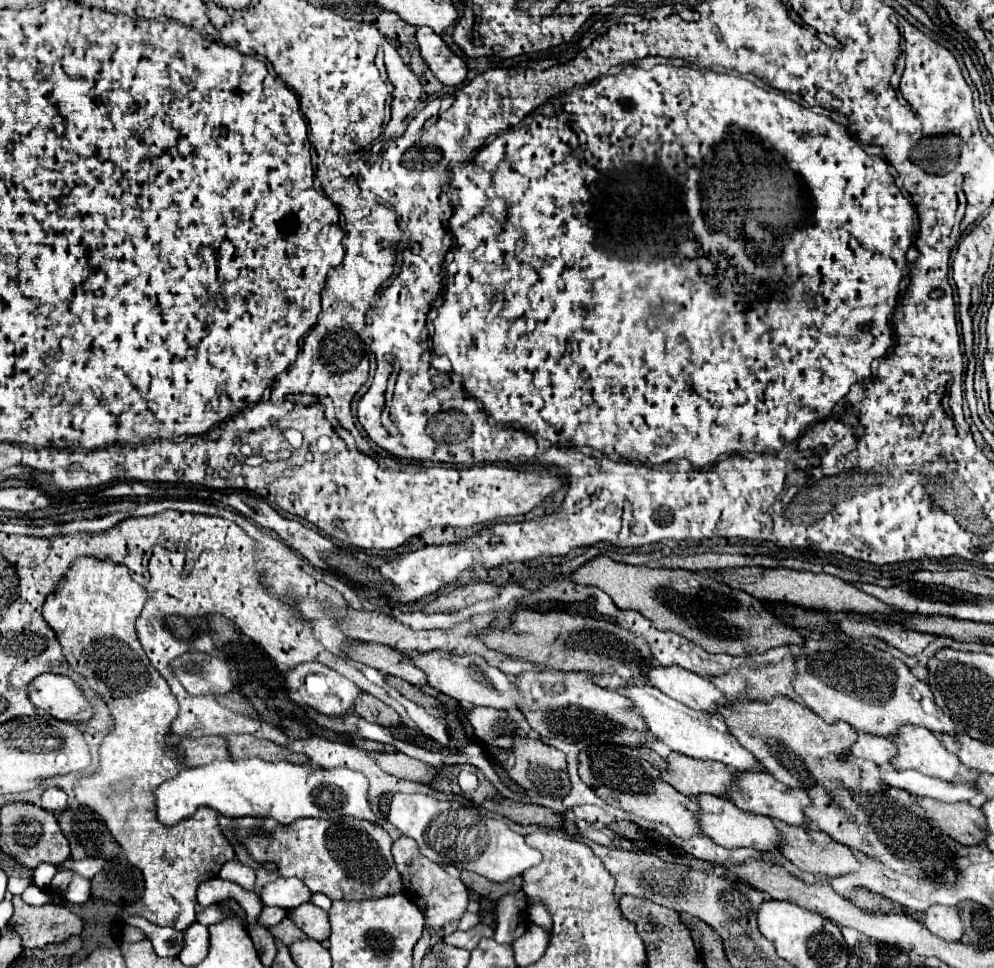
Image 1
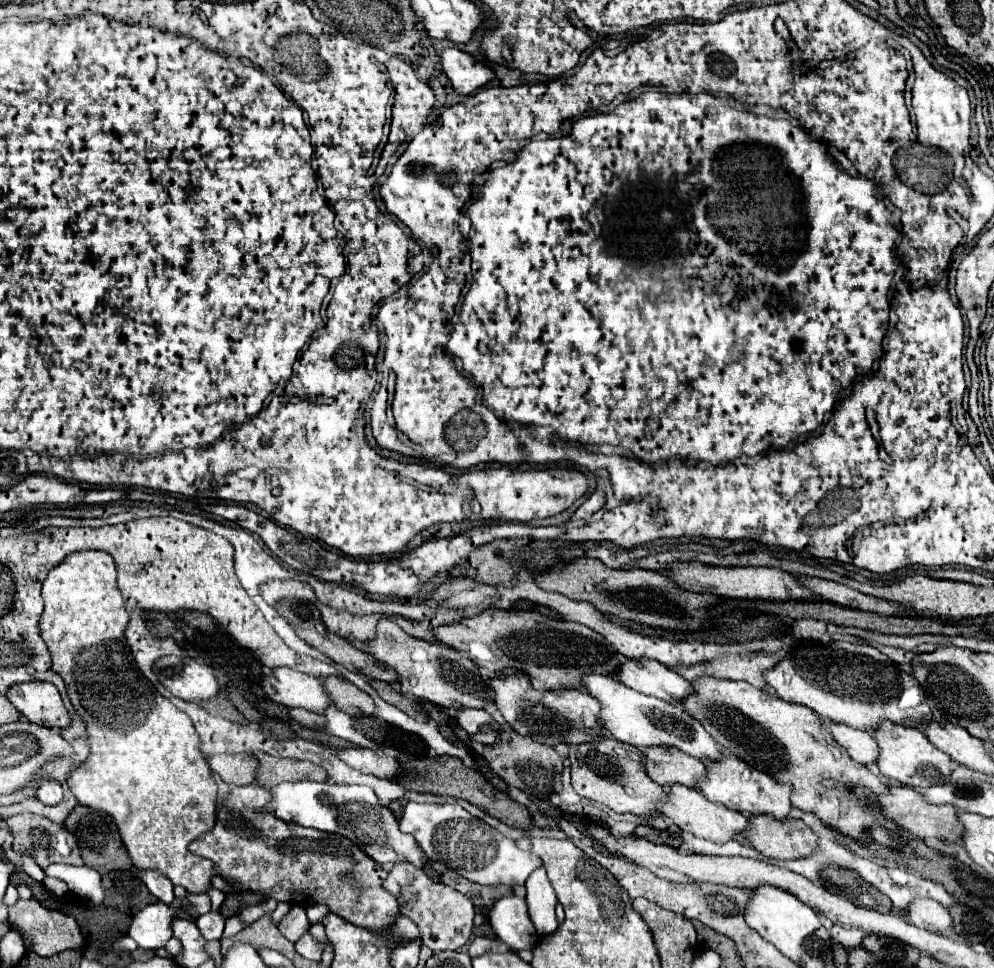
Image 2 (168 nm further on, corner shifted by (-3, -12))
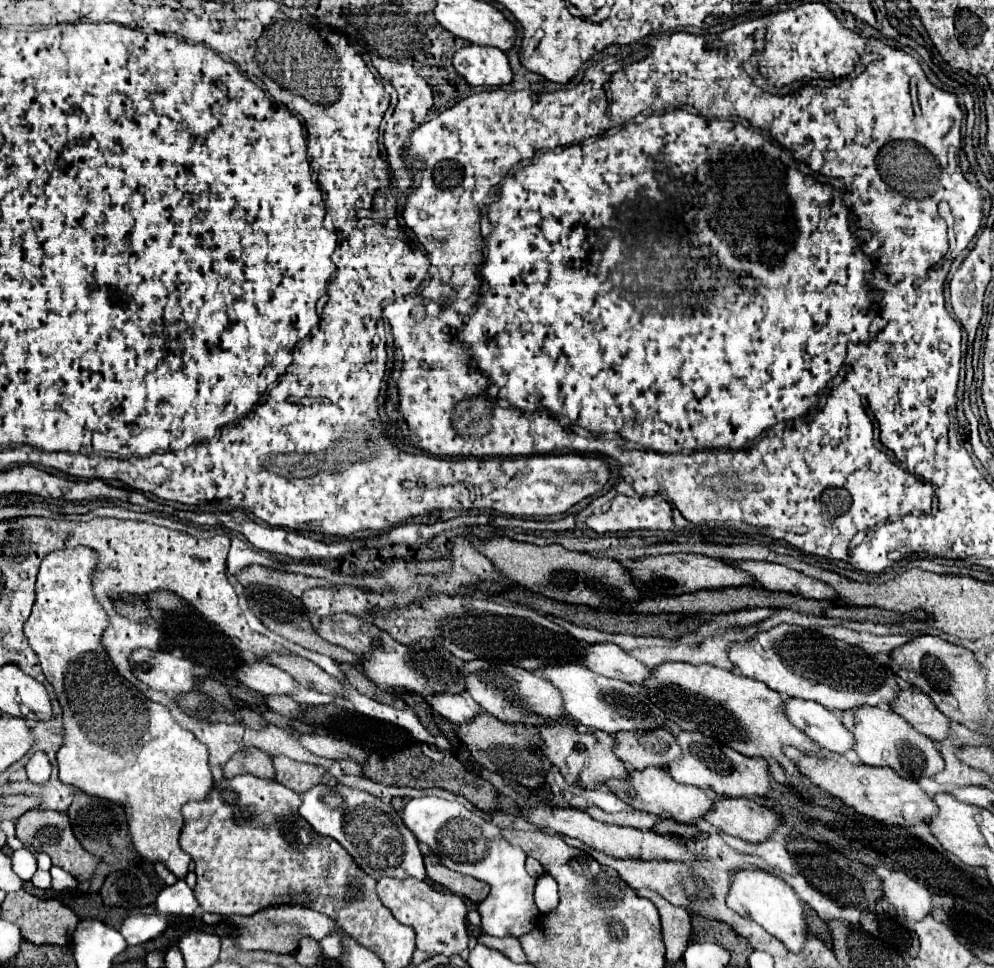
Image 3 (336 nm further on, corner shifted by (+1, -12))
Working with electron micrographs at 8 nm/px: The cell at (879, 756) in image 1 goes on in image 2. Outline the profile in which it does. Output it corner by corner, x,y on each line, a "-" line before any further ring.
828,722
828,730
836,738
836,742
846,748
846,752
852,760
856,760
860,764
876,764
876,756
880,756
880,752
878,752
878,744
870,732
854,730
850,726
836,724
836,722

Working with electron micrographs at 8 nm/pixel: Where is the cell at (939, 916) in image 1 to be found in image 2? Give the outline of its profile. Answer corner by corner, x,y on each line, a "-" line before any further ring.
916,900
908,908
908,920
914,926
924,928
928,932
952,930
952,918
948,910
942,904
938,904
936,900

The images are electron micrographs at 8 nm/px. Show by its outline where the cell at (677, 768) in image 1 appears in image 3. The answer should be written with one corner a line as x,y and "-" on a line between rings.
656,728
652,732
616,732
614,752
628,768
668,768
680,756
680,748
670,732

